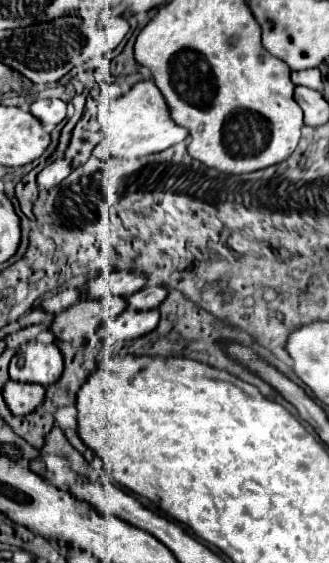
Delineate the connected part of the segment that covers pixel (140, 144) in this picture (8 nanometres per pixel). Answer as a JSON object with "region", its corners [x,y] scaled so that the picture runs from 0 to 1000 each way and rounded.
{"region":[[[462,142],[419,146],[389,167],[365,171],[334,185],[334,263],[347,277],[371,281],[413,281],[413,277],[450,277],[474,274],[498,263],[517,263],[541,252],[553,252],[571,242],[565,227],[547,227],[541,220],[523,217],[505,181],[492,178],[498,171],[486,167],[480,153]]]}

